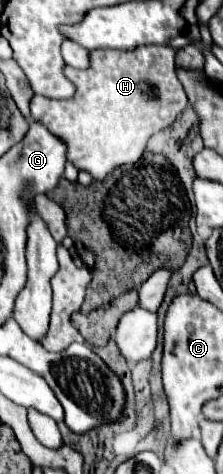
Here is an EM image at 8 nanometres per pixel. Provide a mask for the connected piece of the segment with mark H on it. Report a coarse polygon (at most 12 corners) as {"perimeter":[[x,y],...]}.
{"perimeter":[[173,47],[95,49],[31,115],[93,179],[187,107]]}

